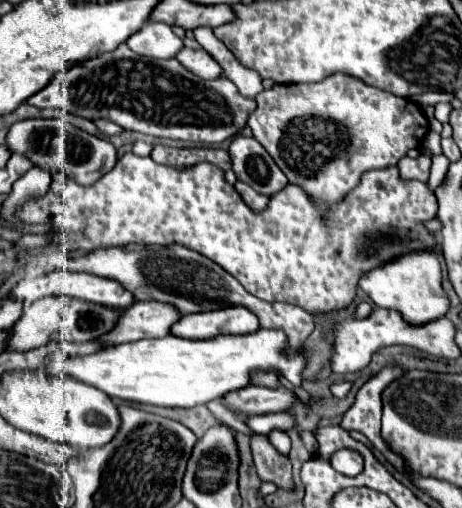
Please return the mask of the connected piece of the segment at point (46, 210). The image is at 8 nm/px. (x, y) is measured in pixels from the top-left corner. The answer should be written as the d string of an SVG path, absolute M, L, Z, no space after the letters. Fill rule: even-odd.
M124 153L116 167L98 179L94 185L78 185L64 173L54 173L46 195L26 201L18 207L16 217L26 225L52 225L50 243L62 251L94 251L106 247L136 245L172 245L182 243L214 263L226 269L240 285L254 297L274 303L292 303L302 307L310 315L330 313L346 309L358 289L358 281L364 273L386 265L406 253L414 251L438 251L438 241L424 227L424 221L438 215L438 203L426 183L404 181L398 175L398 167L384 167L366 171L360 183L338 203L324 213L312 203L302 187L288 183L282 191L270 195L264 211L252 211L238 191L224 181L224 173L210 163L198 163L186 171L158 165L150 157Z

